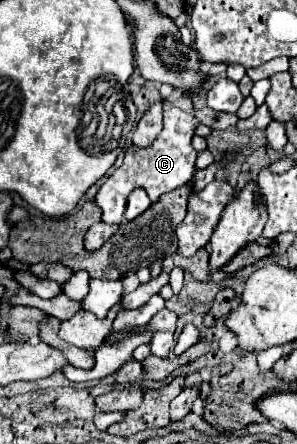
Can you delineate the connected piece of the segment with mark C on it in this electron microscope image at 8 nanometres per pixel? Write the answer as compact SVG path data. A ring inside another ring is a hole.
M173 107L170 110L164 108L164 130L154 140L150 148L138 148L130 146L124 154L124 162L120 168L116 168L108 180L102 184L102 188L96 194L98 206L102 208L102 220L108 224L120 224L126 210L126 198L128 194L142 186L146 188L152 202L156 202L162 194L176 190L178 186L186 184L194 176L194 162L196 162L196 150L192 148L190 140L194 136L194 130L199 120L179 108Z

